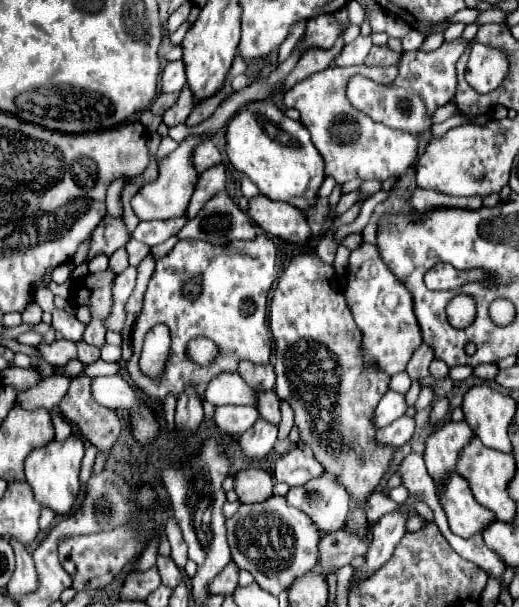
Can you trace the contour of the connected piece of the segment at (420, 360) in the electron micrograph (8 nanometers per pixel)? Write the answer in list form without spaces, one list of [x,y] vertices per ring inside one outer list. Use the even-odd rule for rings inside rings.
[[[421,344],[417,352],[411,356],[405,372],[409,374],[411,380],[423,380],[429,376],[429,364],[433,360],[433,350],[427,348],[427,344]]]

